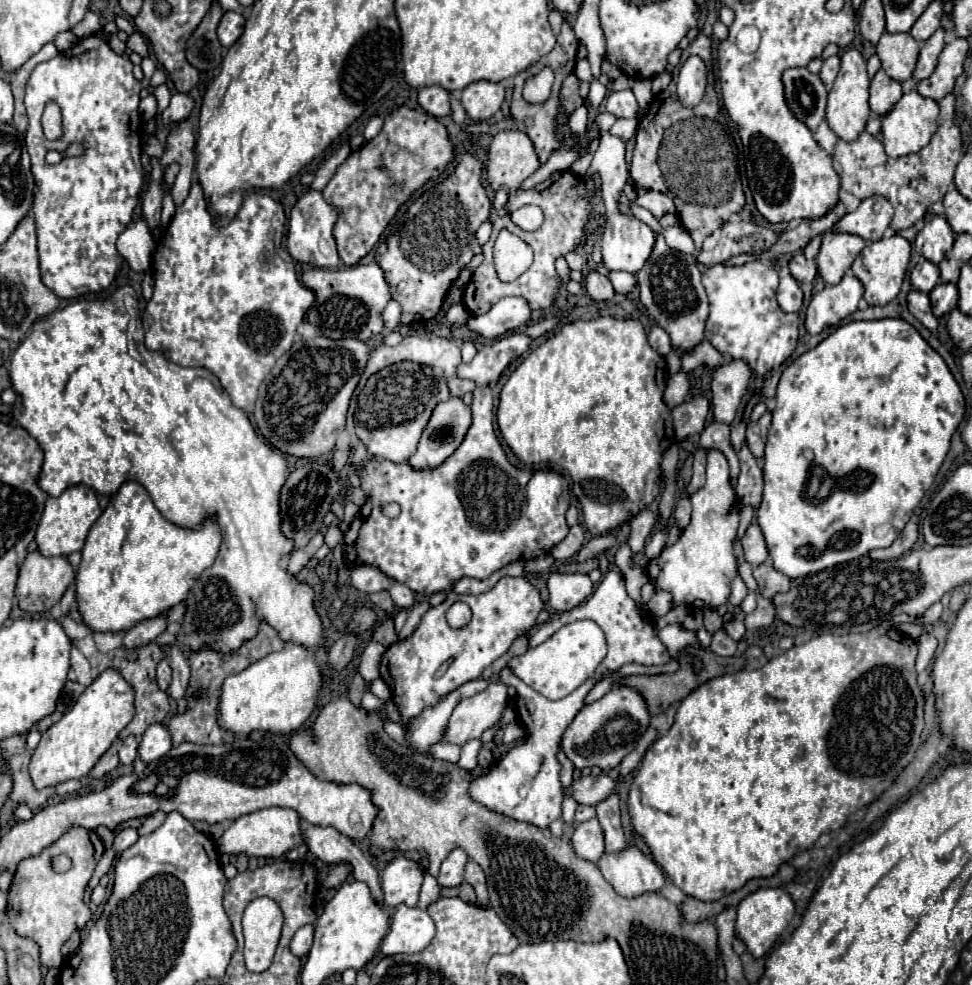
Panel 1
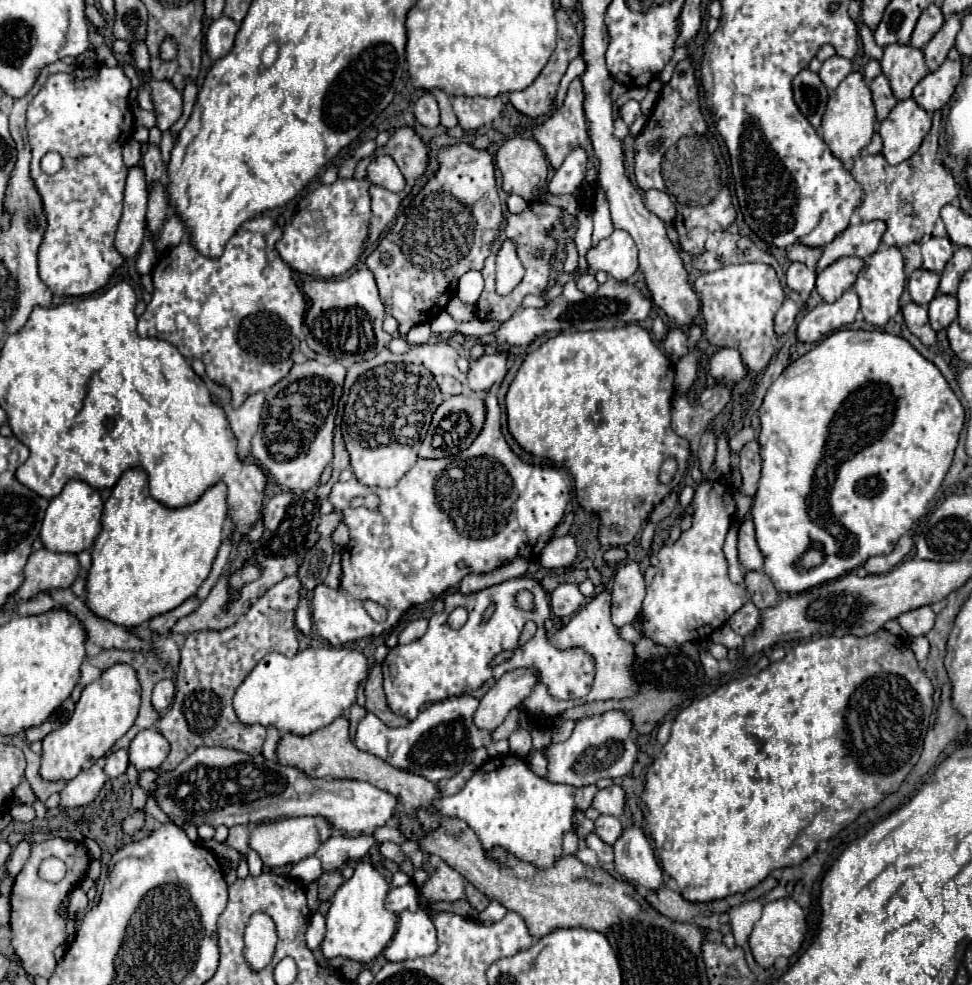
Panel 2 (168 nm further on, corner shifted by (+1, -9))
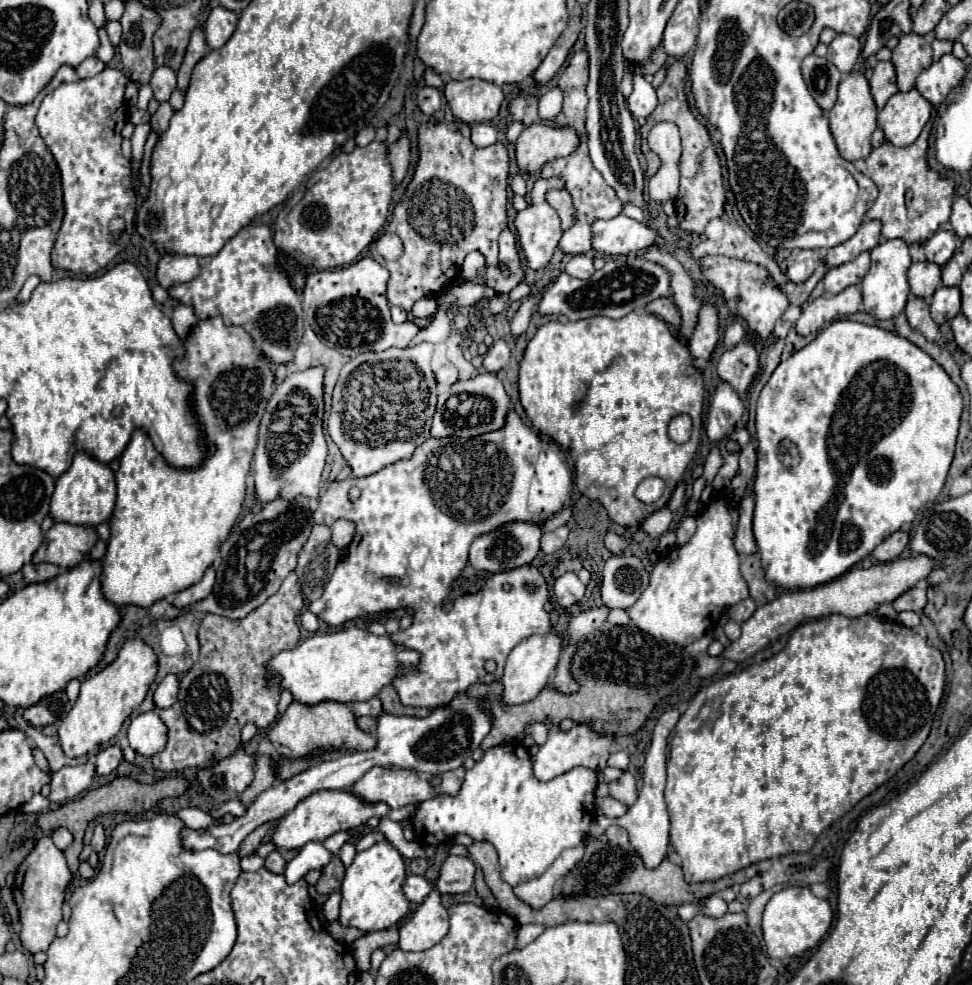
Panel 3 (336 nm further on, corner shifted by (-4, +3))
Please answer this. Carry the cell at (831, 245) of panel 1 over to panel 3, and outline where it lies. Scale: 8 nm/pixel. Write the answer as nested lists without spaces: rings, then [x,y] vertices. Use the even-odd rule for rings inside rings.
[[[863,252],[855,260],[841,264],[837,268],[829,268],[823,278],[825,290],[829,294],[835,294],[835,292],[843,292],[843,288],[847,288],[847,286],[859,284],[863,280],[863,276],[867,274],[867,268],[869,268],[869,252]]]

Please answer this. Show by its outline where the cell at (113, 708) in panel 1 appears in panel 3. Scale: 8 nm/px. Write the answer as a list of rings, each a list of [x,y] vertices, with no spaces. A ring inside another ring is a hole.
[[[131,638],[119,650],[119,656],[99,674],[87,678],[81,684],[81,694],[71,712],[59,722],[59,740],[67,756],[77,758],[83,754],[99,752],[99,744],[109,742],[119,730],[125,718],[137,708],[157,676],[157,654],[141,638]]]

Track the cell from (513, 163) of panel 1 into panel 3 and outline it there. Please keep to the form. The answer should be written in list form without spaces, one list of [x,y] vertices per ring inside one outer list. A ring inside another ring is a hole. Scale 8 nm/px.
[[[531,124],[527,126],[515,146],[517,164],[523,174],[539,172],[551,160],[569,156],[579,146],[579,136],[569,126],[547,126]]]

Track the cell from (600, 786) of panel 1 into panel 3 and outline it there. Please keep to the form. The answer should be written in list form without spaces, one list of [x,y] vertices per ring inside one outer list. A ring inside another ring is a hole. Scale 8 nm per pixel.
[[[625,772],[619,780],[609,784],[609,794],[623,802],[625,806],[631,806],[637,800],[637,786],[635,786],[635,776],[631,772]]]

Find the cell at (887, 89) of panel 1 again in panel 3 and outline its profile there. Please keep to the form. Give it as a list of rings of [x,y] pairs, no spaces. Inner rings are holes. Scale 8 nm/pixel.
[[[877,62],[877,66],[873,68],[873,76],[869,80],[871,84],[871,94],[875,98],[877,110],[881,110],[887,100],[897,94],[897,82],[895,82],[895,68],[891,62]]]

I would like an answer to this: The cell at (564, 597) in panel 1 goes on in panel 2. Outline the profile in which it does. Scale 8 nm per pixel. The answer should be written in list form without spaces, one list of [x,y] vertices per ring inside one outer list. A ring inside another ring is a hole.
[[[560,584],[552,594],[550,594],[550,606],[554,616],[564,618],[572,616],[582,604],[584,604],[584,594],[576,584]]]

